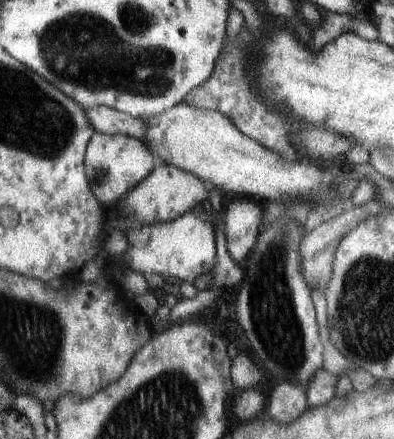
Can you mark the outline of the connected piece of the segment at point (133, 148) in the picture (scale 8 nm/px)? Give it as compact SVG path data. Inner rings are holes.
M94 131L85 150L85 175L94 196L110 209L153 171L152 162L152 153L140 139Z

